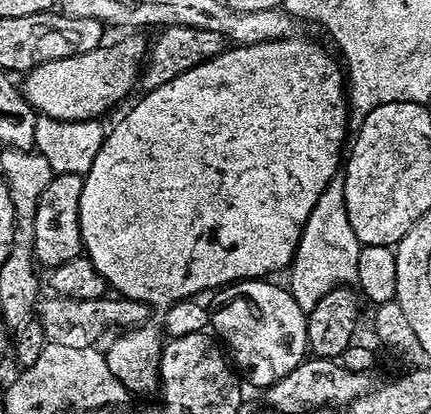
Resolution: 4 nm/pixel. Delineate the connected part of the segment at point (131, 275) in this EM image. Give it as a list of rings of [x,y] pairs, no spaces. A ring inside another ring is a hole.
[[[291,34],[282,40],[260,41],[256,44],[248,44],[245,46],[230,46],[222,51],[218,56],[206,60],[200,66],[194,66],[192,70],[186,70],[184,74],[180,74],[176,78],[172,78],[172,82],[164,82],[164,86],[159,88],[151,88],[145,93],[143,100],[138,100],[130,108],[130,113],[119,122],[113,129],[112,127],[106,133],[106,140],[100,146],[100,152],[96,155],[95,162],[92,163],[91,169],[86,172],[82,182],[82,193],[80,194],[80,230],[82,231],[82,246],[85,255],[90,257],[92,266],[96,266],[96,270],[100,270],[100,274],[105,278],[107,285],[111,289],[114,288],[119,297],[128,300],[139,300],[145,304],[149,304],[151,309],[165,310],[171,304],[178,300],[188,300],[197,297],[197,292],[206,292],[209,288],[218,288],[222,284],[222,272],[234,272],[237,268],[254,268],[254,272],[258,276],[262,276],[265,272],[274,272],[277,268],[285,269],[287,265],[294,259],[294,252],[297,250],[298,243],[301,240],[301,234],[304,230],[305,223],[308,222],[312,208],[316,206],[317,199],[320,194],[324,193],[326,187],[329,186],[329,180],[333,178],[344,160],[344,148],[342,152],[342,143],[346,140],[346,112],[348,116],[348,84],[344,79],[344,68],[337,59],[333,60],[320,45],[314,40],[305,40],[298,34]]]

